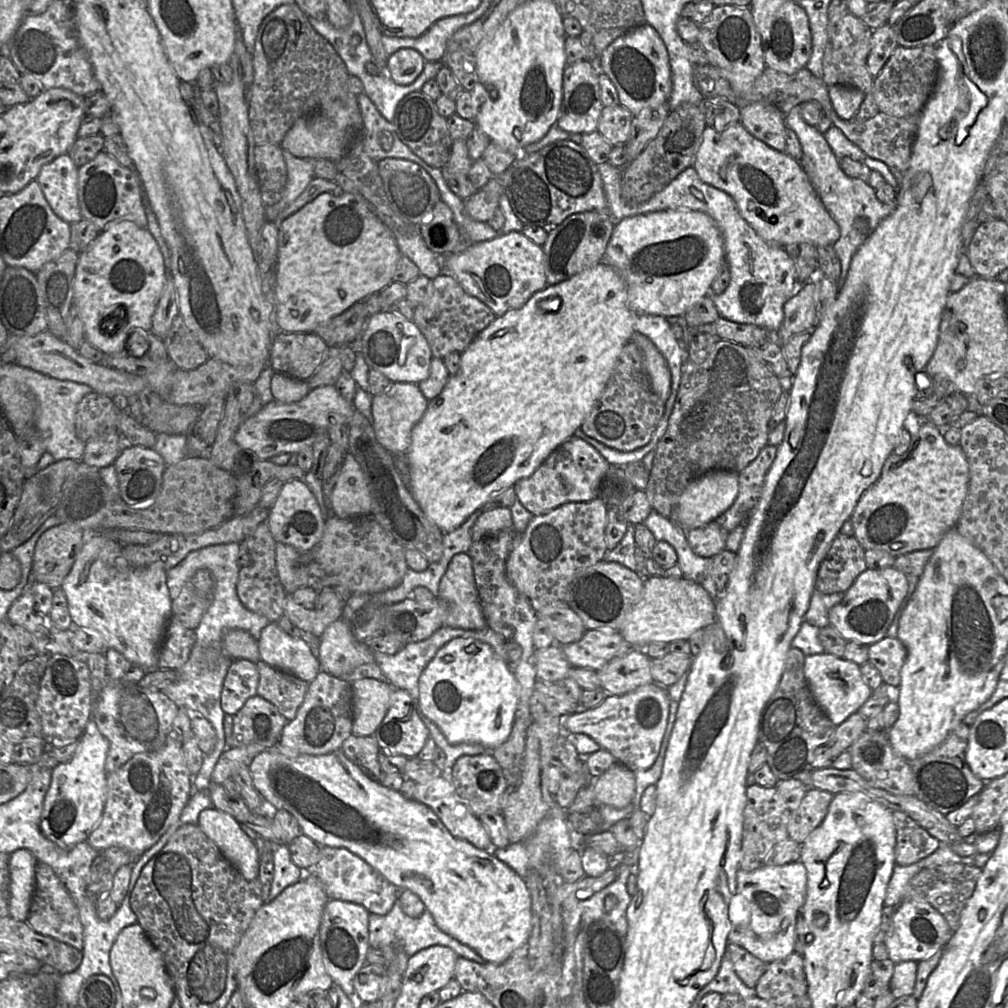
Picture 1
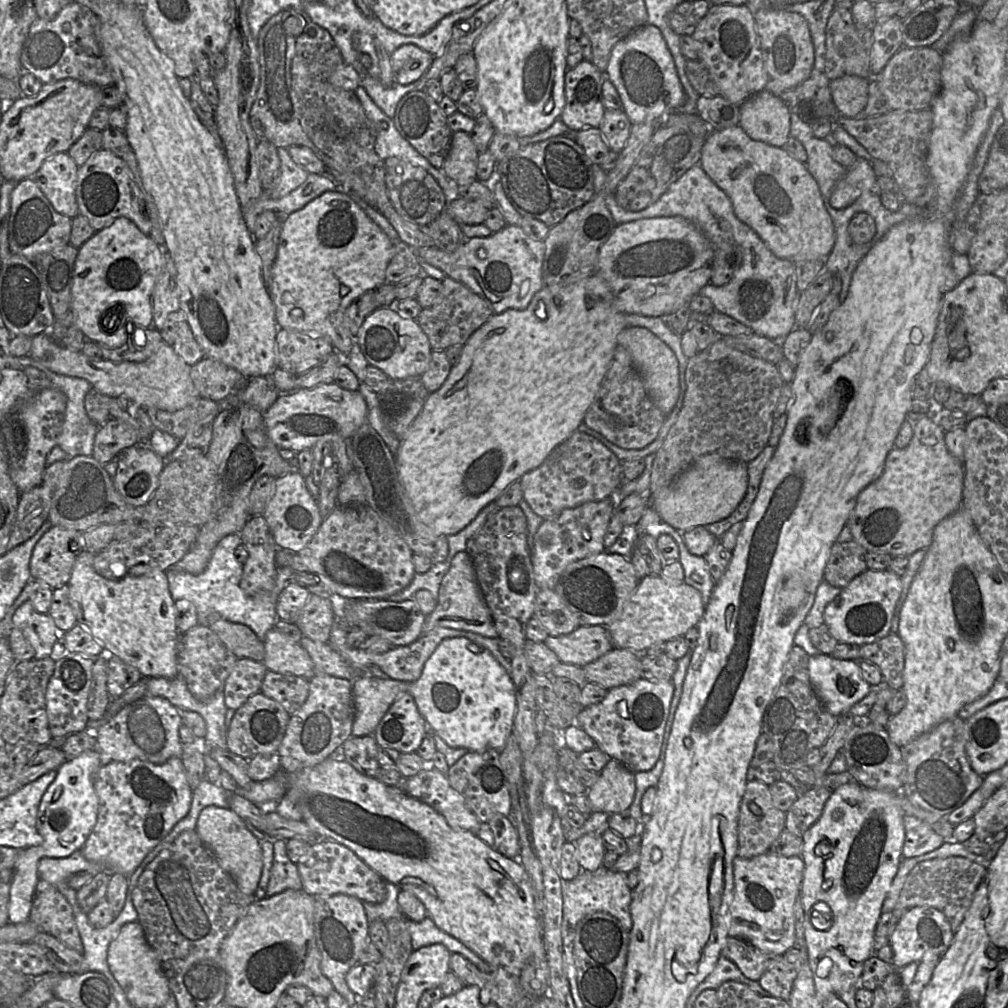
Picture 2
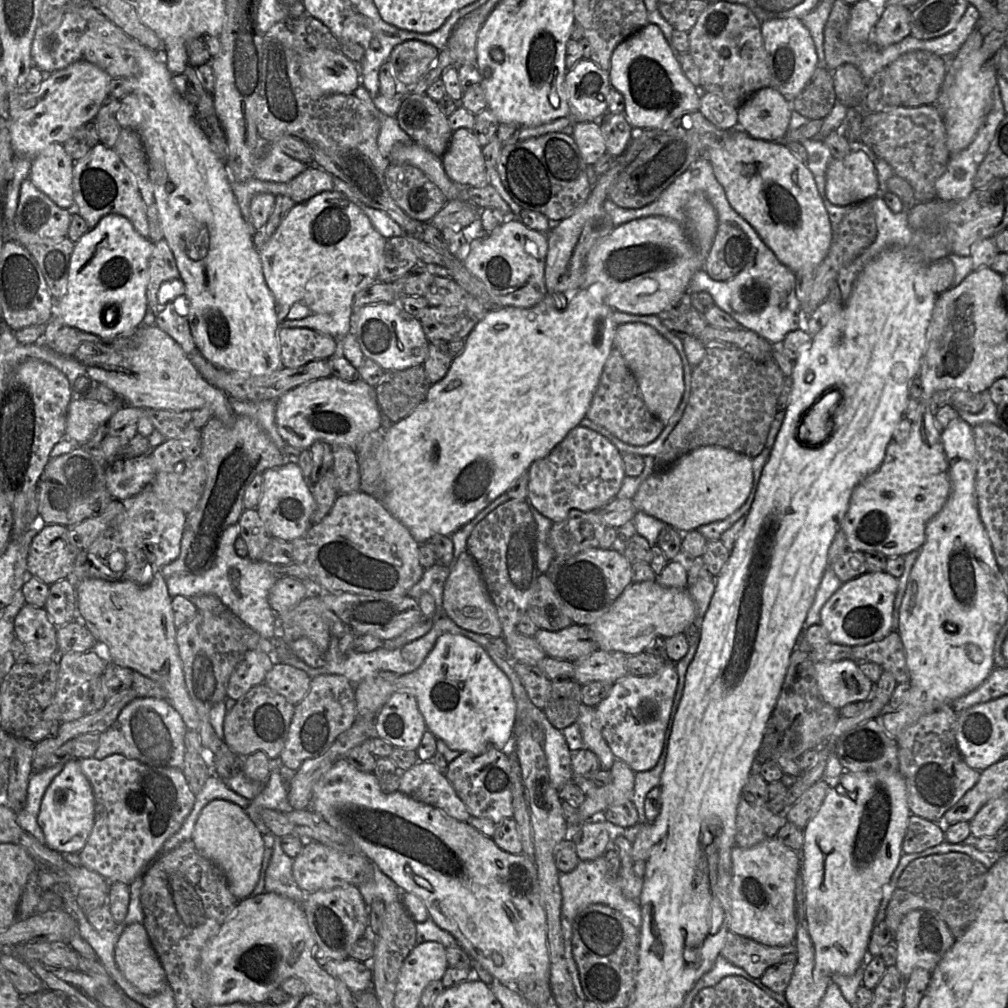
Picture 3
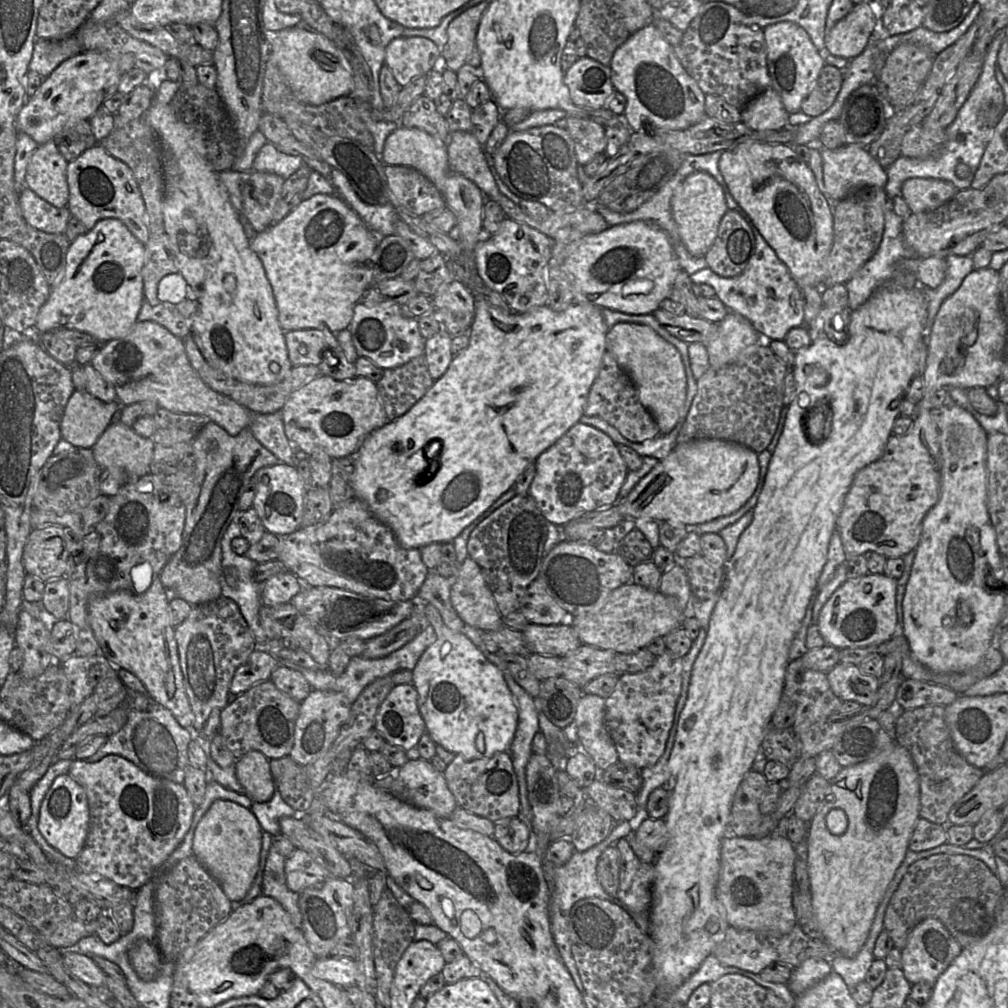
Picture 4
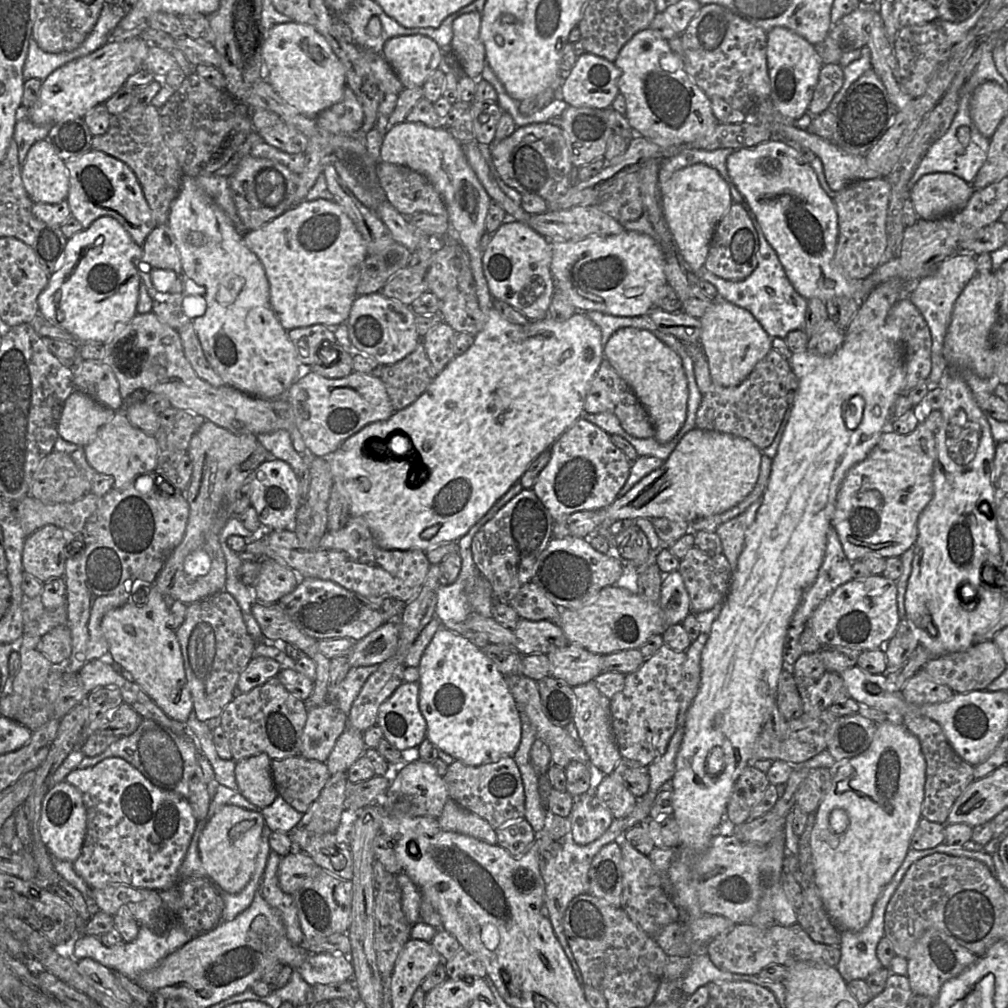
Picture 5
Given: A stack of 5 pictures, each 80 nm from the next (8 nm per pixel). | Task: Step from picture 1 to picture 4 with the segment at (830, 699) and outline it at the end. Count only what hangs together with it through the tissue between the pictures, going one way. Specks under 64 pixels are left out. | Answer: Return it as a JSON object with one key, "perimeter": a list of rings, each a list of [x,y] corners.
{"perimeter":[[[838,663],[827,672],[833,693],[842,701],[856,701],[862,706],[875,702],[880,678],[864,674],[858,665]]]}

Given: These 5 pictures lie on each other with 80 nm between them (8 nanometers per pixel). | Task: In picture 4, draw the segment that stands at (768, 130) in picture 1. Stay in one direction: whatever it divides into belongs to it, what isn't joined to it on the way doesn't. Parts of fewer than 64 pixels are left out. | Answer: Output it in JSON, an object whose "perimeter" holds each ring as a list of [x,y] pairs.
{"perimeter":[[[771,87],[752,98],[741,110],[741,121],[756,131],[778,131],[788,124],[789,113],[786,111],[780,95]]]}

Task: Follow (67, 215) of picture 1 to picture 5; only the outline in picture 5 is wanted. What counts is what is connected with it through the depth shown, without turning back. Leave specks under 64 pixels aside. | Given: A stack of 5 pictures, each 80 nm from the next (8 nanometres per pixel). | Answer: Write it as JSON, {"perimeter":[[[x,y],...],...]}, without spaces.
{"perimeter":[[[47,139],[31,146],[21,166],[21,178],[33,202],[57,204],[67,199],[69,178],[65,161]]]}

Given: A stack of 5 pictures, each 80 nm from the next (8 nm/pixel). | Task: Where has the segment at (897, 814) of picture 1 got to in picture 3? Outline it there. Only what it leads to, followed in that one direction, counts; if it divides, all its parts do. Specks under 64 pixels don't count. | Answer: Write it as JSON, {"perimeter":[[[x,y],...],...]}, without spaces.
{"perimeter":[[[912,814],[908,820],[902,851],[904,854],[919,853],[944,841],[945,833],[938,824]]]}

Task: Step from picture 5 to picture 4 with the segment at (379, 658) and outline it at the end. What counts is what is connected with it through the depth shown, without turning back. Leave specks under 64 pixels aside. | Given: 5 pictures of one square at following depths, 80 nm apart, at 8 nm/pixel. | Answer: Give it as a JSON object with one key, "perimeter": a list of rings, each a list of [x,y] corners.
{"perimeter":[[[407,618],[387,632],[365,641],[360,656],[376,659],[385,657],[400,649],[421,632],[421,627],[411,618]]]}

